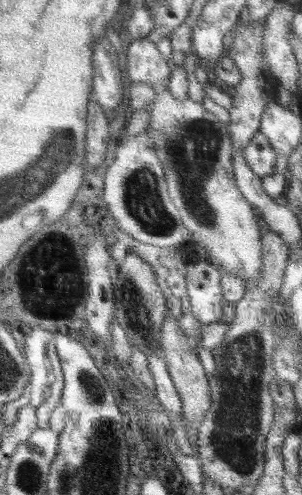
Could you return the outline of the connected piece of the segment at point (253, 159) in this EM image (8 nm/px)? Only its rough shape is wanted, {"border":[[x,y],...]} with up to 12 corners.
{"border":[[262,132],[243,153],[260,177],[274,173],[277,155]]}

